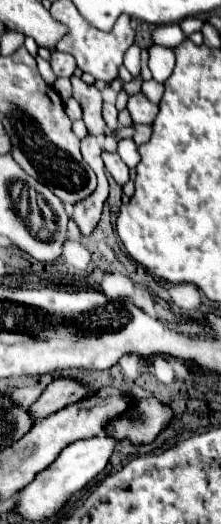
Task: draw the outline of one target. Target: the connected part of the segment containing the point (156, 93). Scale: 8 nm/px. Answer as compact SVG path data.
M150 79L150 81L144 81L144 83L142 83L142 93L144 93L146 99L150 99L154 105L158 105L160 99L162 99L164 87L162 87L160 83L156 83L154 79Z

